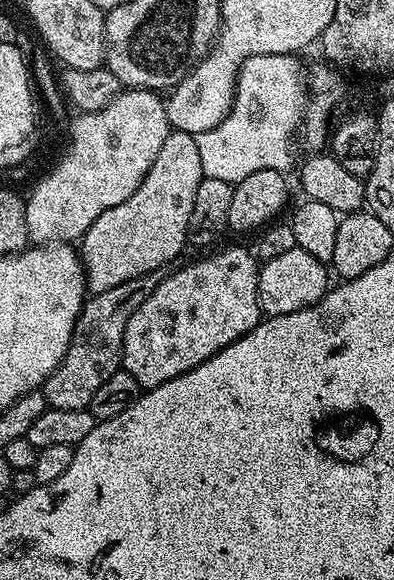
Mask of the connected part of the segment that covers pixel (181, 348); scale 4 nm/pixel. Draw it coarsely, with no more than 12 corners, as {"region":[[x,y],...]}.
{"region":[[233,245],[166,272],[127,319],[121,369],[148,391],[263,320]]}

